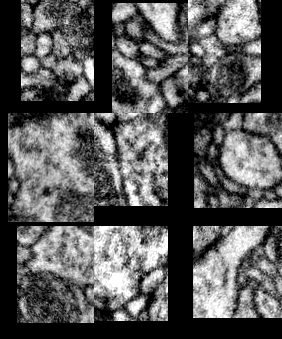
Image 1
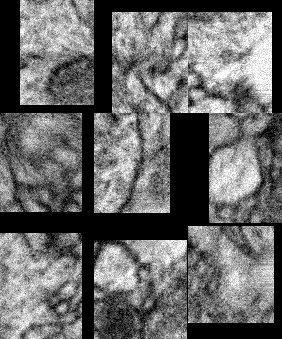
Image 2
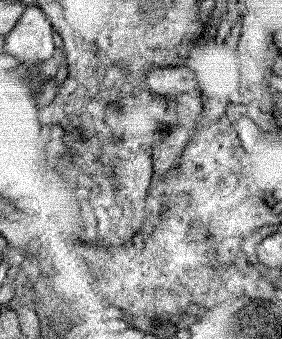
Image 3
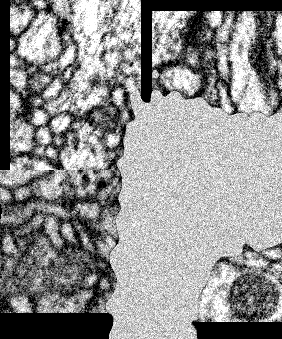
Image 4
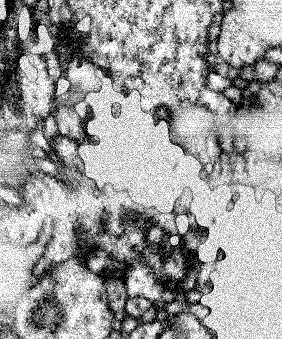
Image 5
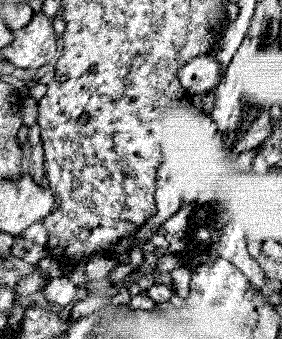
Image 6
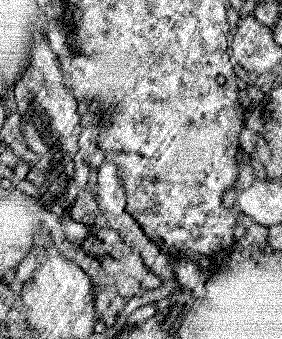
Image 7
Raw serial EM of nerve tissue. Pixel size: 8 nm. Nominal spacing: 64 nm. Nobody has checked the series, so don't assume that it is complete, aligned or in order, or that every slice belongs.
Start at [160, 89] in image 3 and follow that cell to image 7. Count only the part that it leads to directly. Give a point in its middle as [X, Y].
[84, 78]

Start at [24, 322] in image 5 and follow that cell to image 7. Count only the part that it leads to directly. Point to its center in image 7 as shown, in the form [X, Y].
[59, 304]

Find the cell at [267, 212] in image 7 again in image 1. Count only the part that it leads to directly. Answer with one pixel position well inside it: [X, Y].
[246, 158]

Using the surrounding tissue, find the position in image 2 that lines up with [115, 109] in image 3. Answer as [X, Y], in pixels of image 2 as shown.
[138, 112]

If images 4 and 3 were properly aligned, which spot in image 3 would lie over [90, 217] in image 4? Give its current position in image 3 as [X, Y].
[98, 257]

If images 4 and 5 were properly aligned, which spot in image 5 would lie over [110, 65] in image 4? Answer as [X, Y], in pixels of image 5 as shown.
[166, 79]

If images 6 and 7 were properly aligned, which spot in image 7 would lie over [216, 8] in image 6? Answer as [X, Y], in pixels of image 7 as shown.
[73, 5]

